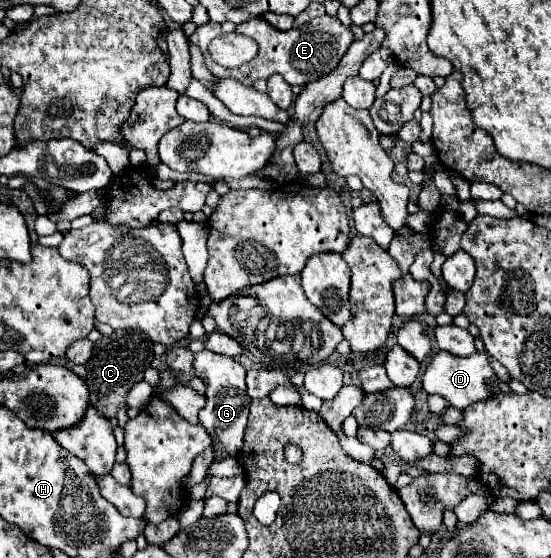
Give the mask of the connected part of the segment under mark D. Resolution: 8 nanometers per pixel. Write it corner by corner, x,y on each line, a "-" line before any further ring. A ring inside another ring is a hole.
439,351
427,365
427,371
423,375
423,389
429,395
439,395
439,397
447,399
449,405
455,409
465,409
481,399
489,399
495,393
499,393
497,377
495,377
493,369
489,367
485,351
483,353
475,351
473,355
467,355
467,357
455,357
451,353

